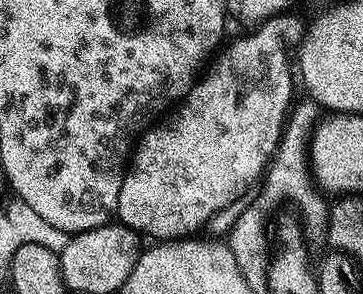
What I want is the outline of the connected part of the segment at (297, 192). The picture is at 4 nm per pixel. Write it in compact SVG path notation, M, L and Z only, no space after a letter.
M311 97L305 98L305 100L305 103L297 102L291 108L284 124L284 133L276 147L276 154L272 156L272 162L268 164L266 172L268 184L265 185L264 191L272 199L278 198L279 195L289 195L290 198L297 199L304 206L304 215L308 218L313 233L323 236L328 222L329 204L324 203L323 197L325 198L325 196L318 190L318 184L314 178L314 167L310 162L310 144L313 142L318 124L321 122L322 108Z

